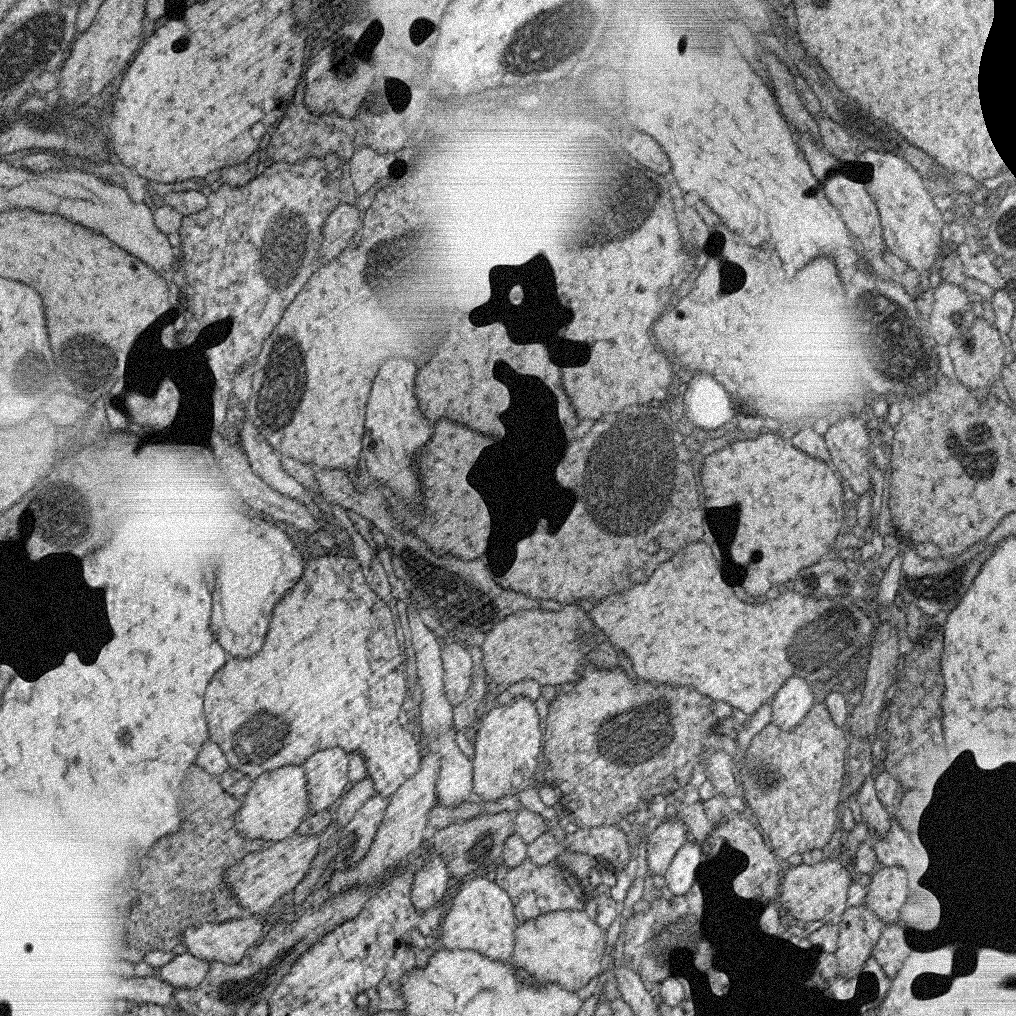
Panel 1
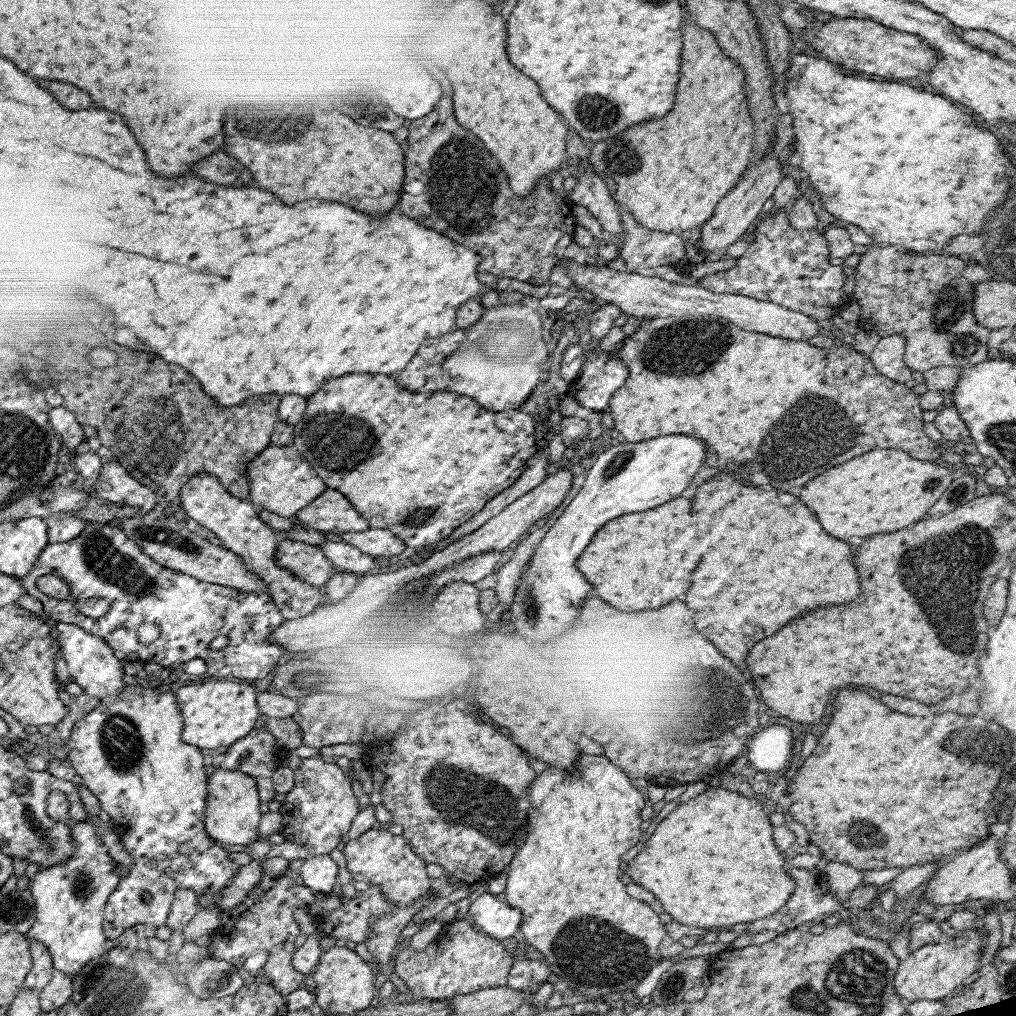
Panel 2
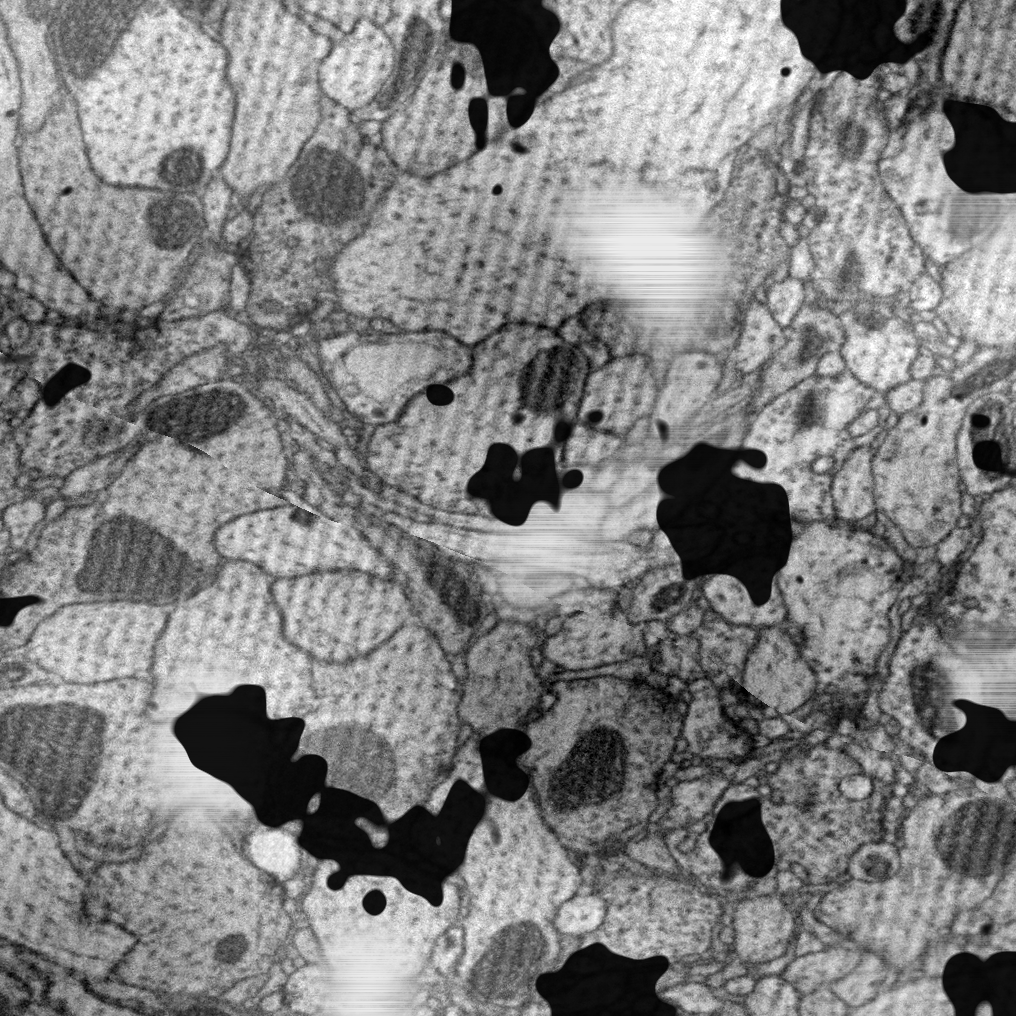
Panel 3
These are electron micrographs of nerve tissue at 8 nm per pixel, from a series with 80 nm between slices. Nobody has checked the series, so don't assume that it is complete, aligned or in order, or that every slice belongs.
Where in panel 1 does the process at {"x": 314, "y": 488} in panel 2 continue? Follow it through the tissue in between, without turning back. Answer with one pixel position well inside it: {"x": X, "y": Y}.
{"x": 272, "y": 809}

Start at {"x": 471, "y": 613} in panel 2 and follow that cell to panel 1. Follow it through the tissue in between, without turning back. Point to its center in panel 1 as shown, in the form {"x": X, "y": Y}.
{"x": 457, "y": 666}

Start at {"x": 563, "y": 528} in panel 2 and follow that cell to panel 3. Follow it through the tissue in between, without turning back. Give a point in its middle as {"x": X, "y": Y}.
{"x": 291, "y": 542}

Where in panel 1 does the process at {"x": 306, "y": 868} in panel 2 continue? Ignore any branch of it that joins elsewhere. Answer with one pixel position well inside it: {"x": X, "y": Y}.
{"x": 680, "y": 875}

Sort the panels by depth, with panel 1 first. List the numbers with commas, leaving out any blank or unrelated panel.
1, 3, 2

